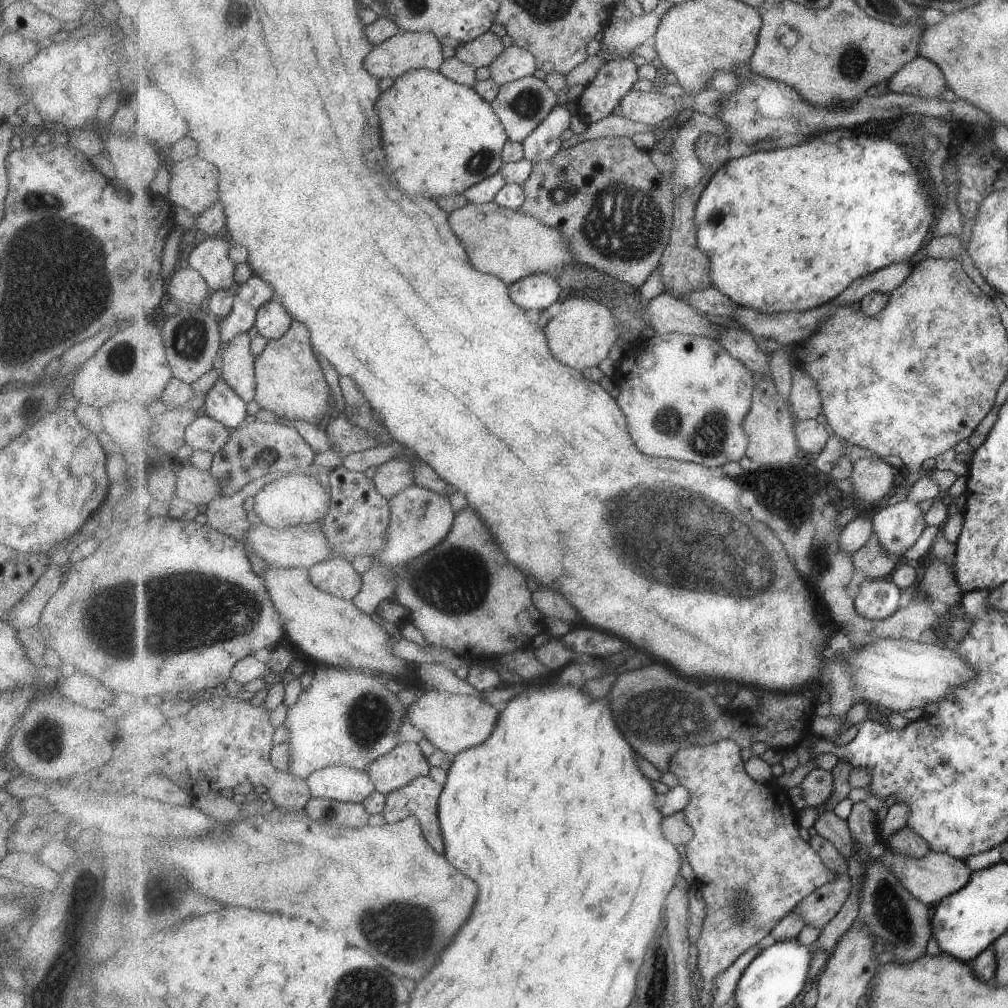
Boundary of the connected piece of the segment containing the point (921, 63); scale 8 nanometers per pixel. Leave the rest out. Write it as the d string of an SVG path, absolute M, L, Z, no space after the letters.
M920 54L892 76L888 84L893 93L939 99L946 77L935 61Z

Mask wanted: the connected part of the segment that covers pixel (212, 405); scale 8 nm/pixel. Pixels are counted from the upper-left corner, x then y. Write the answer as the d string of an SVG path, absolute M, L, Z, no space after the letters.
M223 372L219 376L207 393L205 410L226 427L235 428L247 418L247 402L223 377Z

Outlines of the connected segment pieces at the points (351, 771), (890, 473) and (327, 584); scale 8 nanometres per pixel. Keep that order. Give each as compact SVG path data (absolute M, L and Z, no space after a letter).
M331 765L313 772L307 778L315 797L346 803L363 803L376 789L367 770L345 765Z
M883 457L859 459L852 463L853 470L849 481L854 487L851 497L859 506L876 506L895 490L897 468L887 464Z
M333 557L310 568L316 587L336 597L353 600L362 589L362 574L343 557Z

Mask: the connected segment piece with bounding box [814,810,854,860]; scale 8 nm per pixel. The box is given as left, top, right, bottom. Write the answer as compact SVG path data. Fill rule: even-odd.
M834 810L819 811L814 826L818 834L830 840L848 860L854 847L848 821L842 819Z

